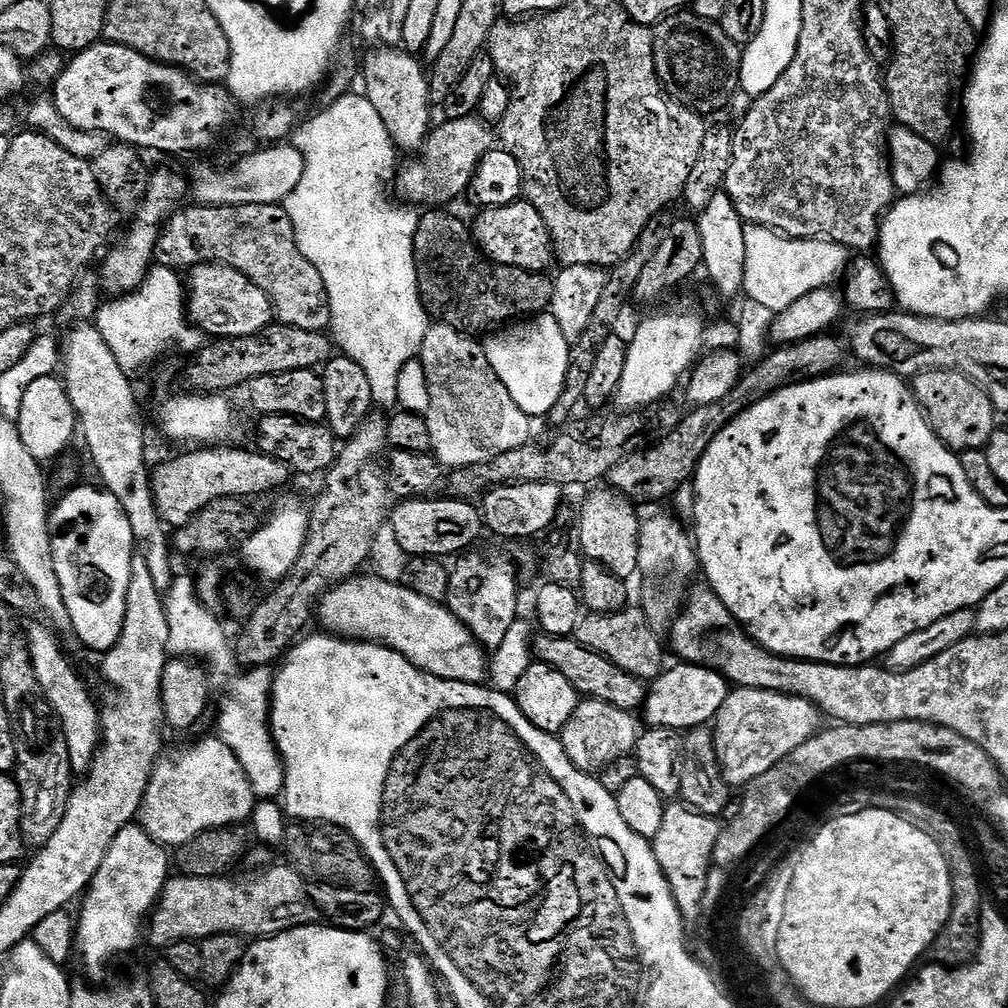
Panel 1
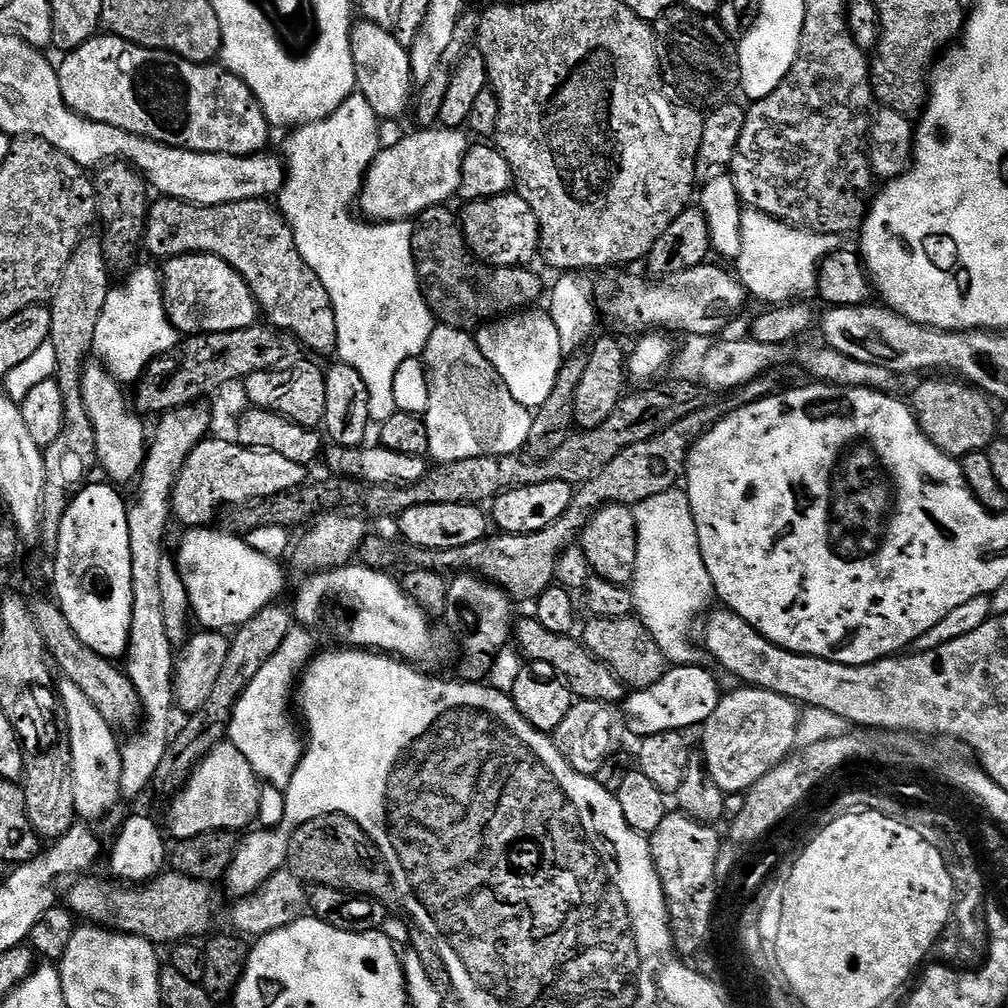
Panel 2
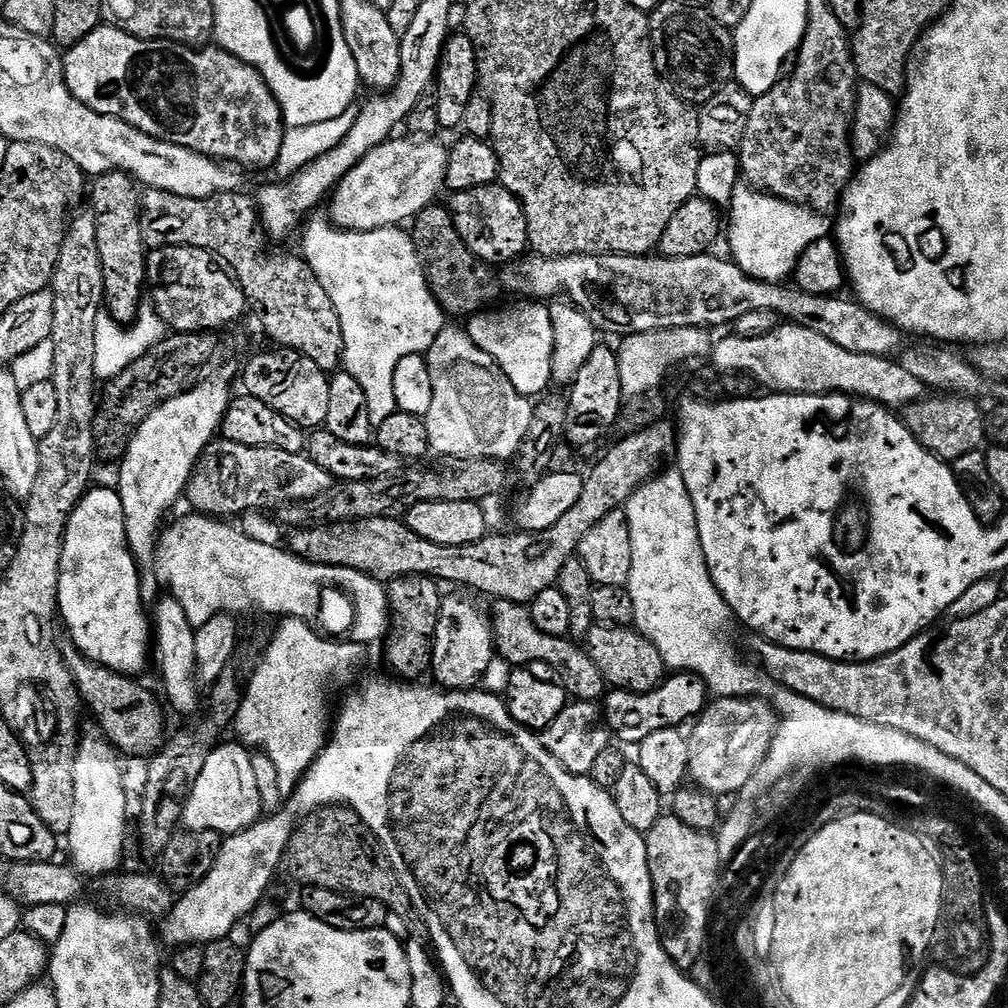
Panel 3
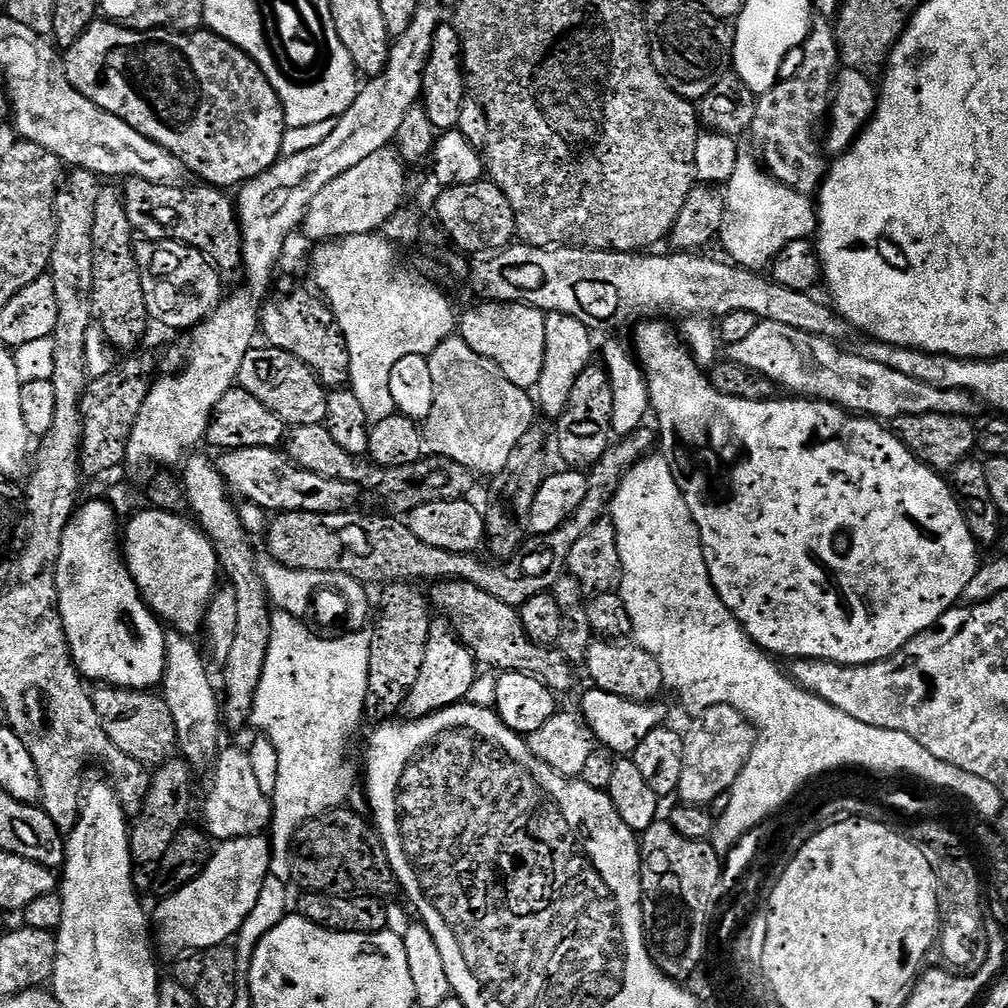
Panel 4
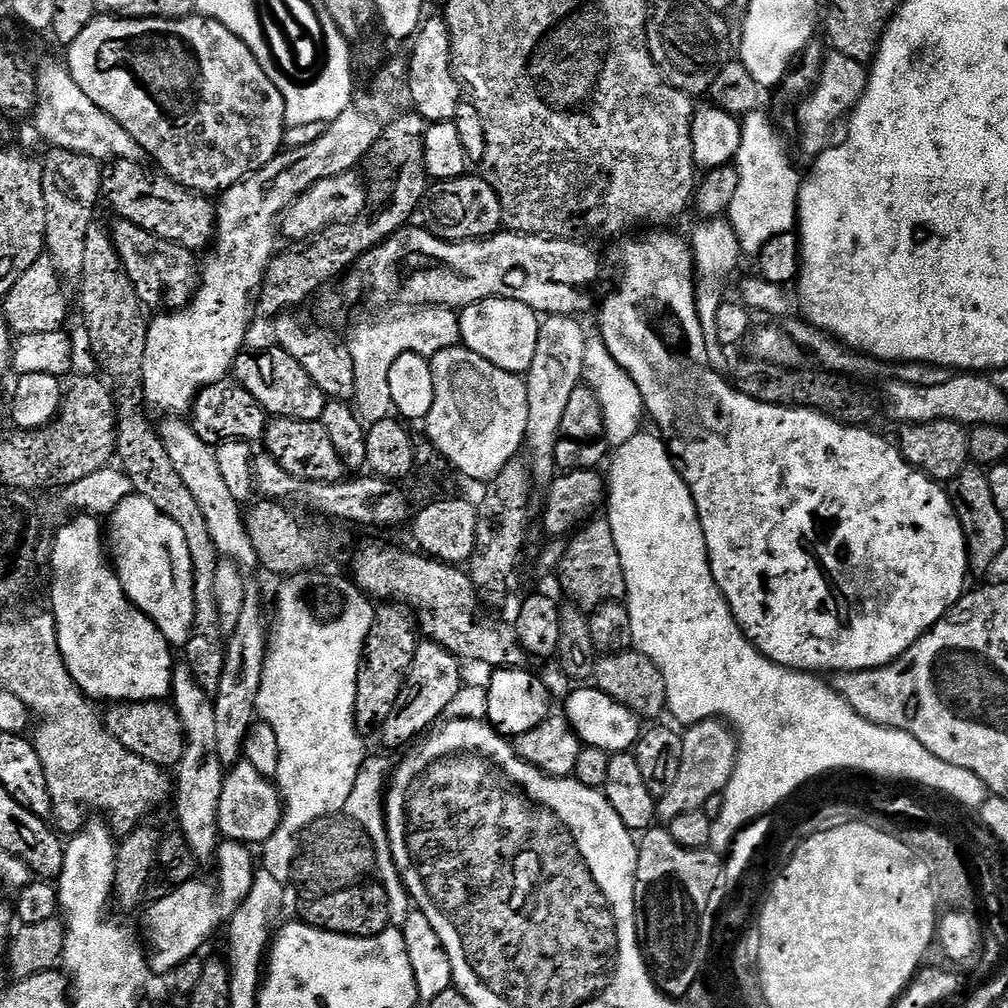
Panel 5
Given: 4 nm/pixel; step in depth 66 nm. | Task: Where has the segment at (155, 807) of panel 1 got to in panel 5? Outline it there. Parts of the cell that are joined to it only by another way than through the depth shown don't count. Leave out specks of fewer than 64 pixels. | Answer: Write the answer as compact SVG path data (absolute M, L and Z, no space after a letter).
M241 759L240 763L225 775L222 798L218 806L221 837L249 846L263 845L264 841L270 838L270 834L278 830L278 822L283 813L284 806L275 783L260 774L248 760Z

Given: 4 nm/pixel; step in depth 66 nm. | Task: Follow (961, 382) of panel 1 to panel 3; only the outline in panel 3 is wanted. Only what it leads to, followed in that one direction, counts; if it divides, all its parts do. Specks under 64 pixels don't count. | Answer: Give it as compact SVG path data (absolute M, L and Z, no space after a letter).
M932 394L917 404L911 404L902 409L902 419L906 430L914 434L914 438L928 452L933 452L937 458L945 462L951 462L962 458L962 454L979 452L986 444L986 412L980 409L975 399L966 396L954 396L951 394Z

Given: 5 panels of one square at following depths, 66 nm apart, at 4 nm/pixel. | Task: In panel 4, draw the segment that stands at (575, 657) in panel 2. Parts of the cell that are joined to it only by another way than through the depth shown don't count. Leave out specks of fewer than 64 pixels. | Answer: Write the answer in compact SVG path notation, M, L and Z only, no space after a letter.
M446 580L433 588L436 589L430 592L430 600L435 611L456 629L456 635L476 654L481 665L489 664L489 669L500 672L537 676L557 694L568 692L575 686L577 669L574 665L562 655L559 648L534 642L530 634L526 634L526 626L522 626L517 609L465 580Z

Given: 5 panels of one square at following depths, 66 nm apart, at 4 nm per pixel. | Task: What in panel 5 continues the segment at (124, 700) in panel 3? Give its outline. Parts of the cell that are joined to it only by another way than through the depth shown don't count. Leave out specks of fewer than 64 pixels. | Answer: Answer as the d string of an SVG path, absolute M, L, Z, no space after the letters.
M167 701L114 702L103 715L105 728L116 740L139 757L166 770L179 764L185 752L185 734L176 708Z

